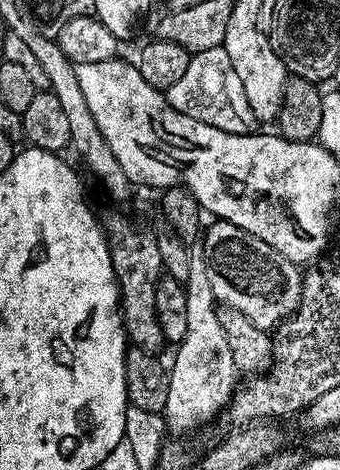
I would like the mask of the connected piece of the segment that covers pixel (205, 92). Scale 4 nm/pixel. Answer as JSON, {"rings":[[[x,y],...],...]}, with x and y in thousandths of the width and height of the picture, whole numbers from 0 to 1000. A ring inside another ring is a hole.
{"rings":[[[656,98],[568,115],[544,157],[491,191],[488,206],[524,238],[571,247],[571,255],[594,255],[594,264],[653,272],[653,281],[735,285],[756,274],[759,262],[724,215],[712,168],[700,164],[700,153],[688,153],[688,136],[676,136],[676,119]]]}

